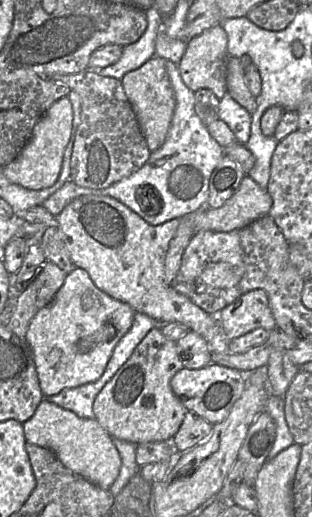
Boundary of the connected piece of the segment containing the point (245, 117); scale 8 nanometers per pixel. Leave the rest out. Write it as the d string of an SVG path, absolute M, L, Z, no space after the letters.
M226 93L219 102L219 119L234 133L236 140L246 144L251 131L251 114Z

